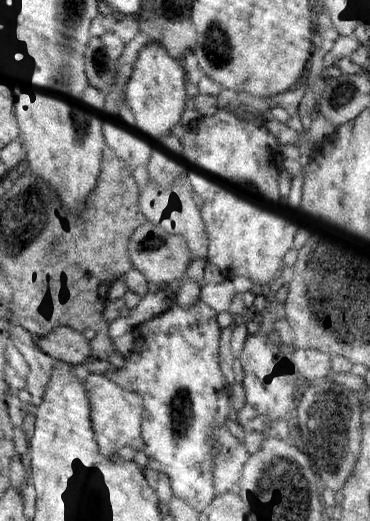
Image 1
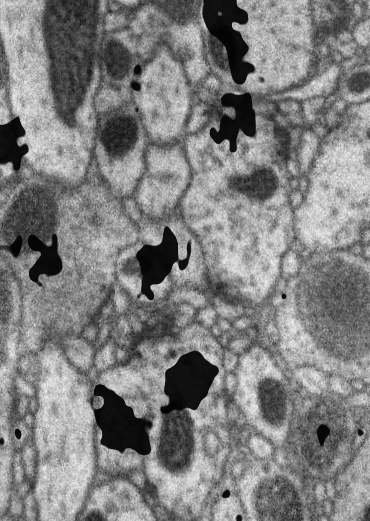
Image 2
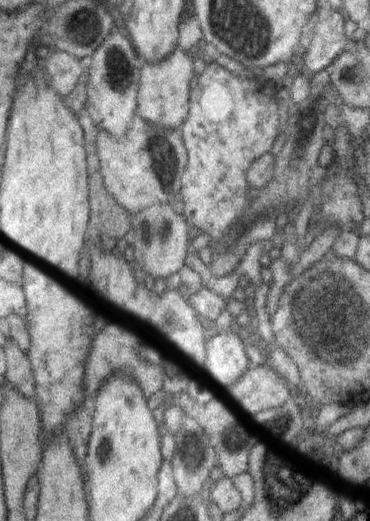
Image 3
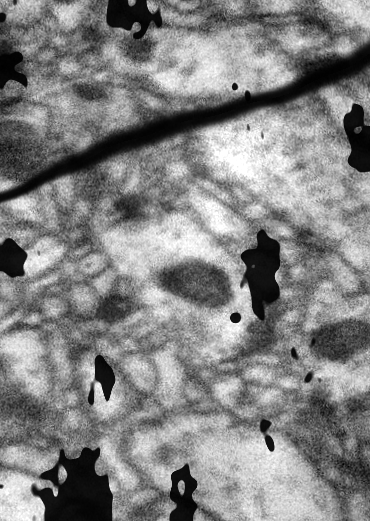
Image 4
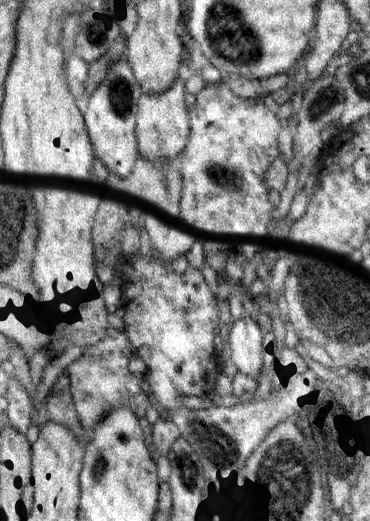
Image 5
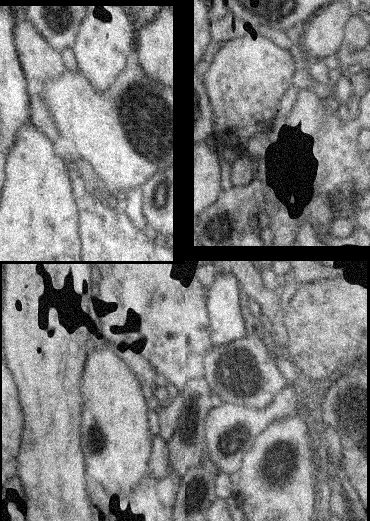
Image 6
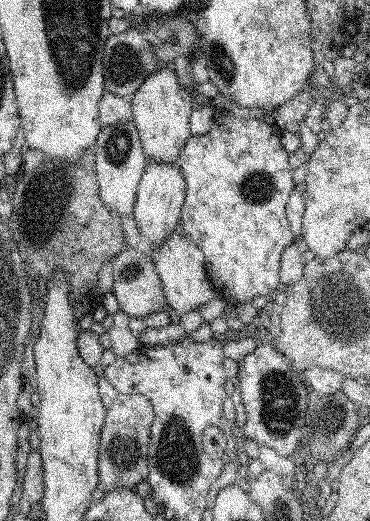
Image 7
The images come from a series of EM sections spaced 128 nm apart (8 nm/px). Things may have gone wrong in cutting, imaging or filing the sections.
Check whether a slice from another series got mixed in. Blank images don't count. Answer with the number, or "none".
4

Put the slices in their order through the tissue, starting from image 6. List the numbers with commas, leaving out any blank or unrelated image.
6, 3, 5, 1, 2, 7

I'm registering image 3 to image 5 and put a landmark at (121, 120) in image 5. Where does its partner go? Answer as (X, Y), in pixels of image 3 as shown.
(123, 110)

